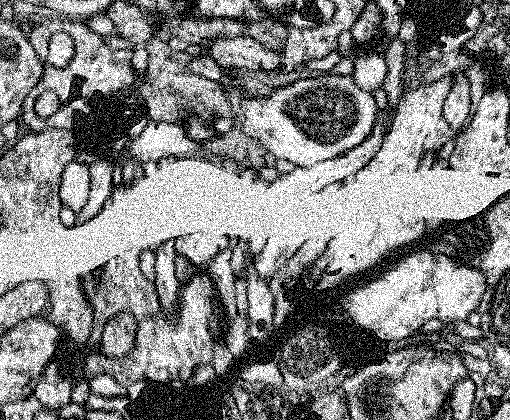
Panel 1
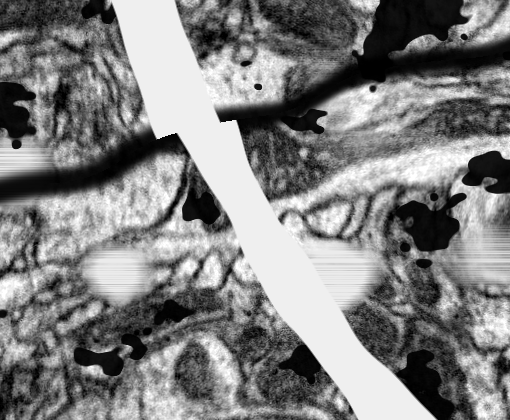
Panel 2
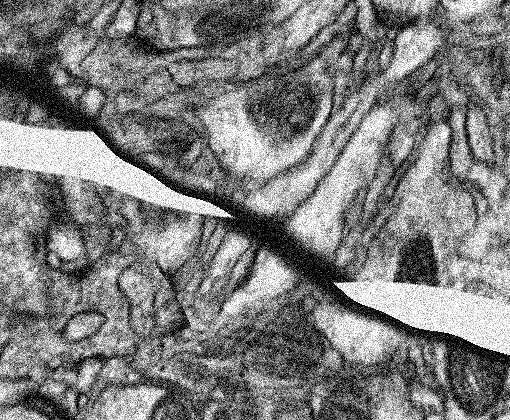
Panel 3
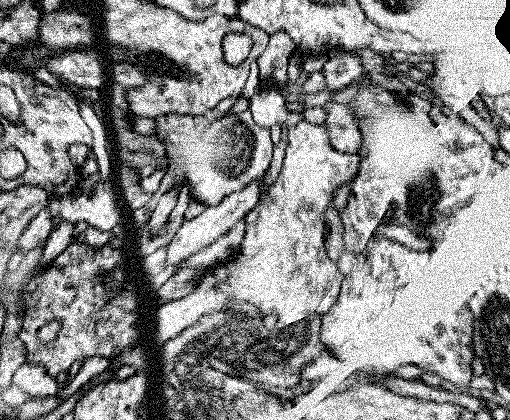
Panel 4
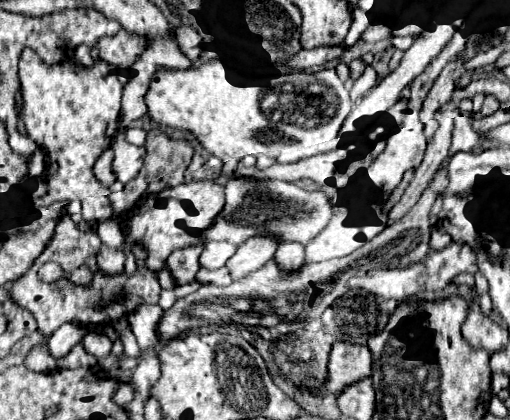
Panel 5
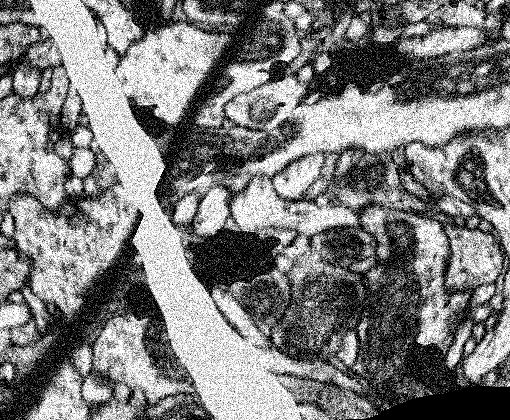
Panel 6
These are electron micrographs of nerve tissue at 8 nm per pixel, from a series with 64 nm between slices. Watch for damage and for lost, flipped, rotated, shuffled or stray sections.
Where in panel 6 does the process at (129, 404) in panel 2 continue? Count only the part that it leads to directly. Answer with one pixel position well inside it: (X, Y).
(93, 391)

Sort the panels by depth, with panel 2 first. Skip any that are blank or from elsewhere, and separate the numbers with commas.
2, 6, 5, 3, 1, 4

